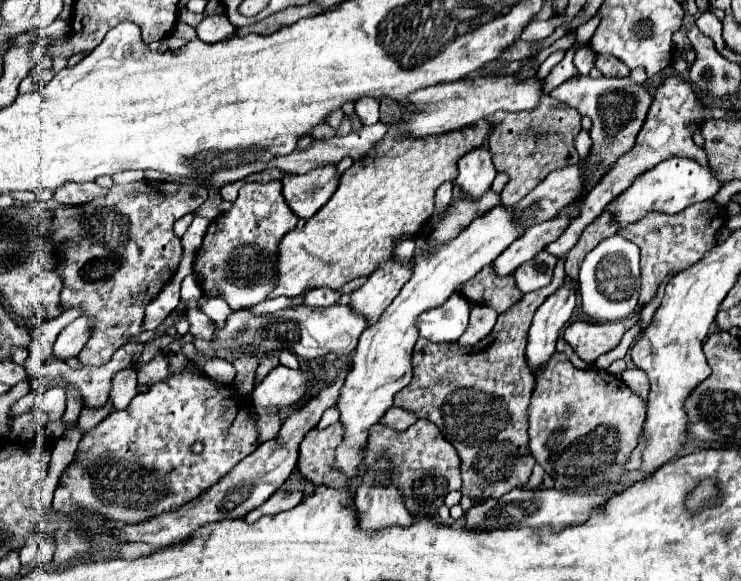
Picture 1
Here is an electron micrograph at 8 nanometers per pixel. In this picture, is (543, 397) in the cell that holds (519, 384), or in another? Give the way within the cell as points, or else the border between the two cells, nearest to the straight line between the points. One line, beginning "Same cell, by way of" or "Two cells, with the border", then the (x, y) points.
Two cells, with the border (535, 373), (535, 389), (527, 410), (527, 414), (529, 423), (529, 446), (531, 454), (534, 456), (534, 459), (536, 460), (537, 464)

